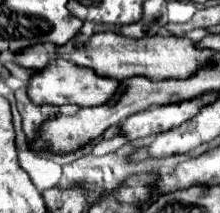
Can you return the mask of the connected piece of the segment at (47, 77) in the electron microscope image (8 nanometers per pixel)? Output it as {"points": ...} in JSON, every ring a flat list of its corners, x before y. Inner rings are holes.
{"points":[[58,59,58,61,52,61,46,69,34,73,34,77,28,83,28,97,36,105,94,107,94,105,106,103,114,95,114,91,118,91,118,87,120,87,120,81,94,75,94,71,90,71,88,67,78,67,70,61]]}

